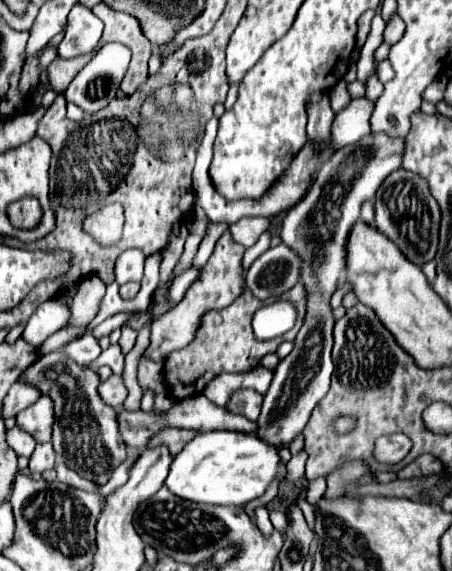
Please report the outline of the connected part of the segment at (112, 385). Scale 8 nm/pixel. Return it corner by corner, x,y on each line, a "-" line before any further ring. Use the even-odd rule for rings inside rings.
112,375
110,379
102,381
98,391
100,391
100,397
102,397
108,405
112,405
114,409
120,409
122,403
124,403
124,399
128,397
128,389
126,389
122,377
118,377
118,375

